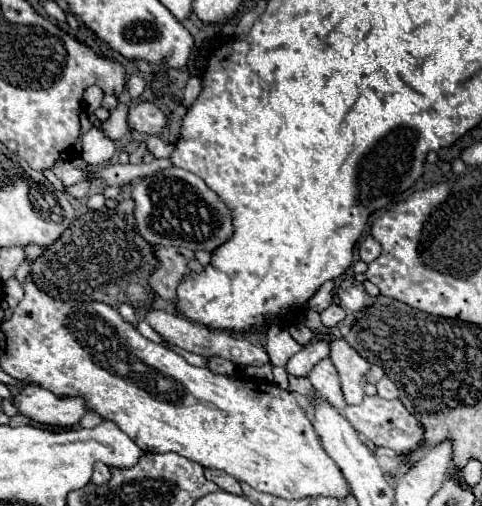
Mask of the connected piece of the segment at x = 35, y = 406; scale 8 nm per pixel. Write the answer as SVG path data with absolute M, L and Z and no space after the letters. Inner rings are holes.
M25 386L17 394L17 408L35 422L59 428L79 424L83 414L89 410L83 396L55 396L51 390L41 386Z

